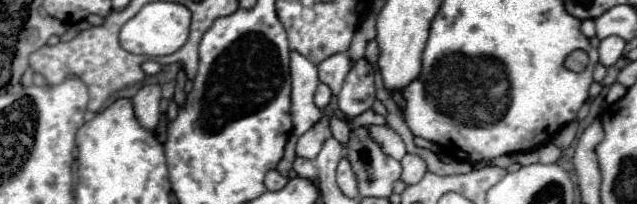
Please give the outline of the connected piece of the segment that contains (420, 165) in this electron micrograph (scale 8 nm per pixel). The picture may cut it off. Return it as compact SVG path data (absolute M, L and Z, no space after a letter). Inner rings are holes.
M405 154L401 160L401 166L403 166L401 180L409 186L419 182L427 174L427 162L417 154Z

